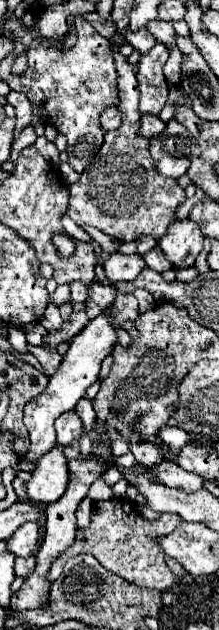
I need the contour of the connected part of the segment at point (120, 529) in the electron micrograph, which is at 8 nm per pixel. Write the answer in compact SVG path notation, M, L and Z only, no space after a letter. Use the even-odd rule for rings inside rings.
M116 498L110 500L98 500L94 502L90 526L78 530L74 544L52 564L50 578L56 580L58 574L62 574L62 568L66 560L78 554L92 554L98 558L98 562L108 568L110 572L122 576L124 580L136 582L142 588L154 588L154 590L168 590L174 584L194 584L194 576L176 576L170 566L166 564L166 556L162 554L162 548L158 548L158 538L164 534L170 534L176 530L176 526L182 522L176 514L162 514L158 520L146 520L138 512L138 506L128 498Z

